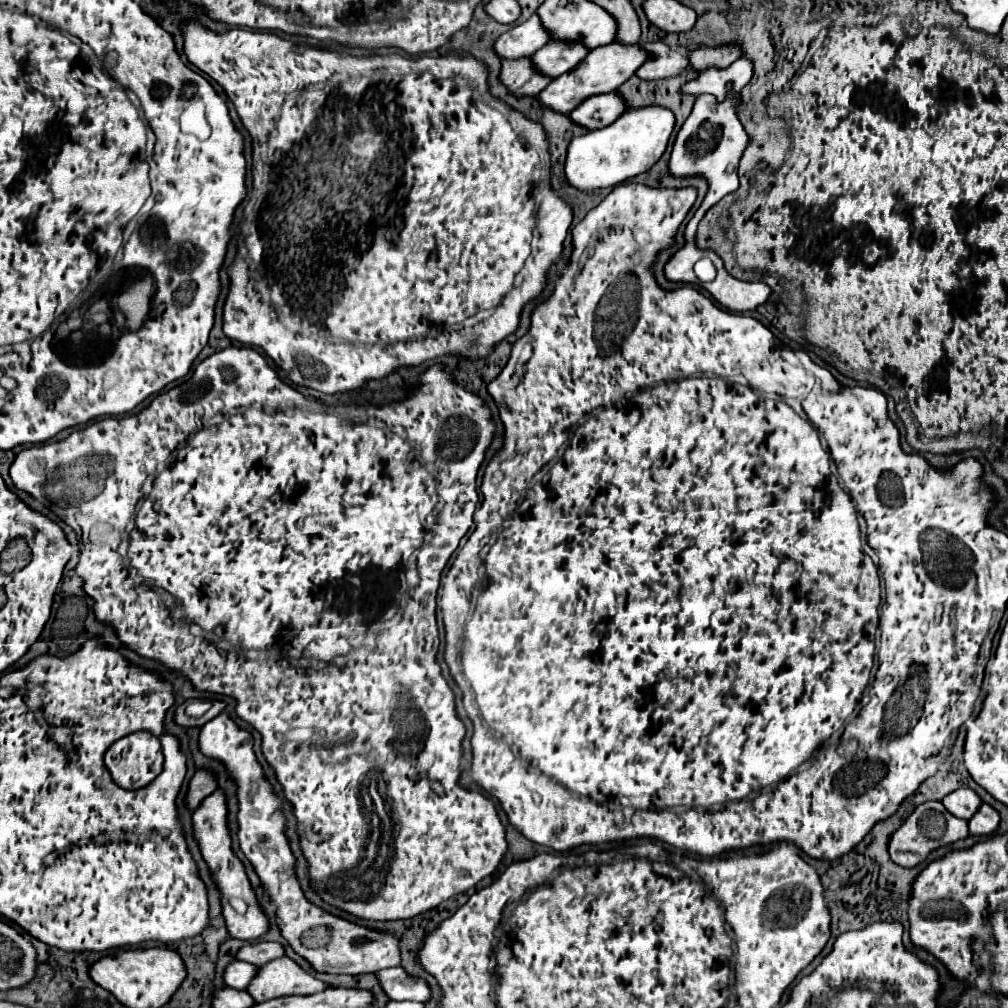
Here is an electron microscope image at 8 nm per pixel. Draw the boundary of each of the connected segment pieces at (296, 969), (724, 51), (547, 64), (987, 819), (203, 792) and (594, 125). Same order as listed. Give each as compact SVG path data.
M282 956L278 960L270 960L264 966L260 966L246 990L250 992L250 996L254 996L254 1002L266 1002L272 998L292 994L264 994L264 992L300 992L300 996L306 996L322 992L326 986L328 984L306 974L296 962Z
M736 44L720 48L696 48L688 52L690 70L704 72L708 68L728 68L736 58L742 56L742 50Z
M550 42L546 48L540 48L530 60L534 68L548 76L548 78L558 78L564 72L574 70L584 58L586 58L586 48L582 44L570 44L570 42Z
M980 804L978 812L968 820L968 830L972 836L988 836L998 828L1000 822L1000 814L988 806L988 804Z
M198 770L190 784L188 784L188 792L186 792L186 798L184 798L184 804L188 810L196 810L200 806L200 802L210 796L212 792L216 790L216 780L210 772L206 770Z
M600 94L584 100L578 108L570 112L570 120L586 130L598 130L612 124L624 112L622 96L616 94Z

